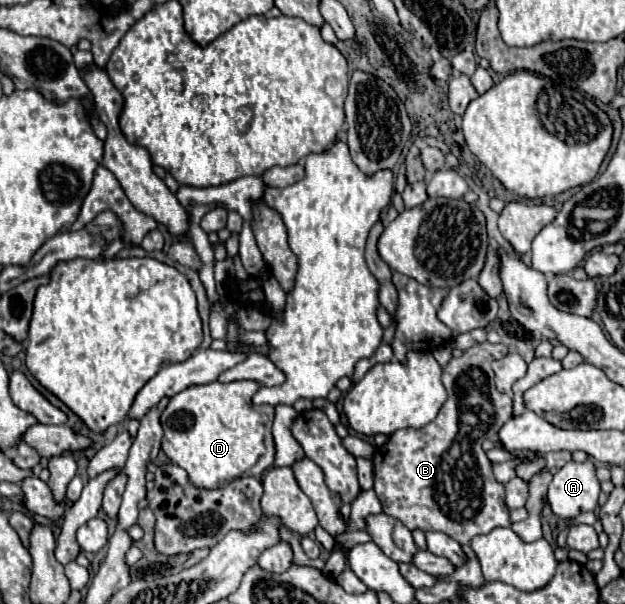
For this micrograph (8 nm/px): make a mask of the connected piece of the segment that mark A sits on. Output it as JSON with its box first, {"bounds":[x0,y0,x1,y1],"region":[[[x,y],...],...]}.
{"bounds":[548,461,600,519],"region":[[[570,461],[554,477],[548,487],[548,503],[556,517],[574,519],[584,511],[598,507],[600,481],[596,479],[594,463]]]}

